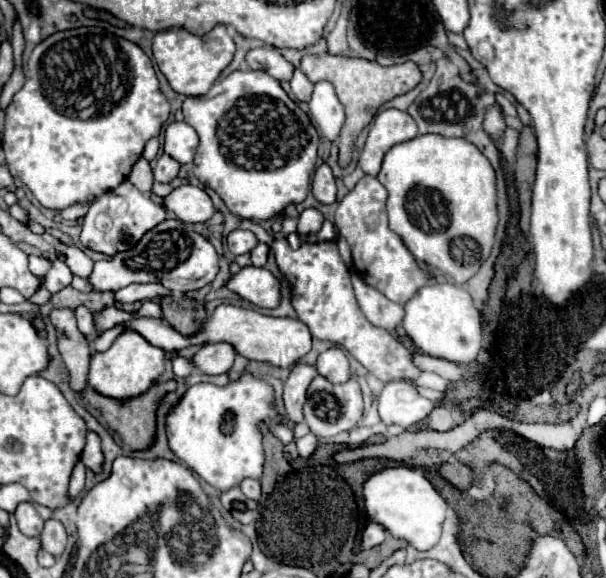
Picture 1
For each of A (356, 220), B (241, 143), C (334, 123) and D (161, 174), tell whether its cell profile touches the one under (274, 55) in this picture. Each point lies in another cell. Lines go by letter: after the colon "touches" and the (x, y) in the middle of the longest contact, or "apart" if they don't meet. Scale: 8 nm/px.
A: apart
B: touches (265, 72)
C: apart
D: apart

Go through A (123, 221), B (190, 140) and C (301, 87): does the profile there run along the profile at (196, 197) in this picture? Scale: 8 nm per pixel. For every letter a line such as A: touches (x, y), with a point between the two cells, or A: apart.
A: touches (158, 204)
B: apart
C: apart

